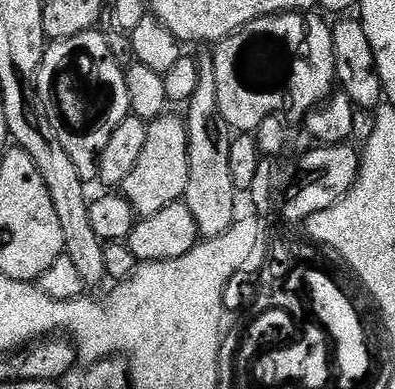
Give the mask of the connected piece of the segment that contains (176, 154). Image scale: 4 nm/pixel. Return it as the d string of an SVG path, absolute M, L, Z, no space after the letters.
M162 115L147 124L147 143L143 143L143 152L139 155L131 175L123 179L119 189L131 203L138 218L150 217L163 207L182 200L187 191L187 167L189 166L189 136L185 122L180 116Z

